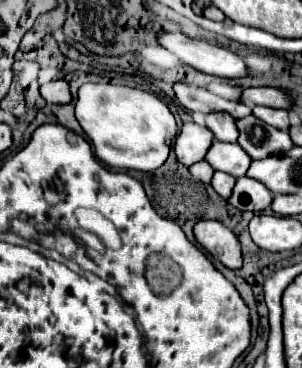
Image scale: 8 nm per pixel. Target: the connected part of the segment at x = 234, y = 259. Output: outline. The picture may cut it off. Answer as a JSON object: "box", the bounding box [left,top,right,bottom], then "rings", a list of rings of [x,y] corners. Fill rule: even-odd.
{"box":[194,221,242,269],"rings":[[[198,221],[194,225],[196,241],[222,265],[230,269],[242,267],[242,245],[238,237],[220,221]]]}

